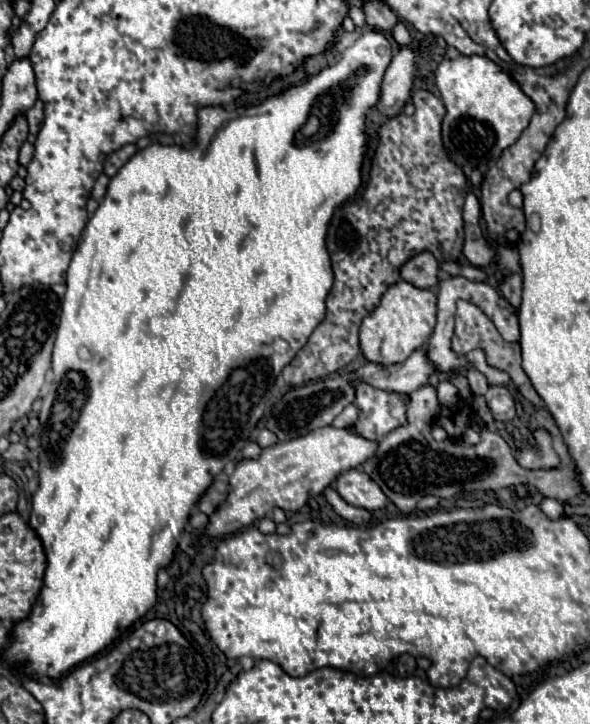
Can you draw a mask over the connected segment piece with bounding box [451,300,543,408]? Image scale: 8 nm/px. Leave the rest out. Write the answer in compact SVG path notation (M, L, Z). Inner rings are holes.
M461 300L457 304L457 314L455 314L455 334L453 334L453 340L451 340L451 348L455 354L463 356L475 348L481 348L487 356L487 364L497 368L497 370L503 370L511 376L511 380L515 382L515 386L519 388L519 392L523 394L525 400L529 400L533 404L533 408L541 408L543 406L543 400L539 398L539 394L535 392L531 380L527 378L527 374L523 372L521 368L521 348L519 348L519 342L505 342L501 338L501 334L497 332L497 328L493 326L493 322L471 302L465 302Z

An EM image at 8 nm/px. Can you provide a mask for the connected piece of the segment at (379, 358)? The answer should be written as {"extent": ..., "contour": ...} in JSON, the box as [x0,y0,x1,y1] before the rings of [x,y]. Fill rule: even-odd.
{"extent":[359,280,437,366],"contour":[[[399,280],[383,294],[381,304],[359,326],[359,346],[363,356],[373,364],[383,366],[403,362],[409,354],[427,344],[435,328],[435,312],[437,298],[431,290],[419,290],[409,282]]]}

